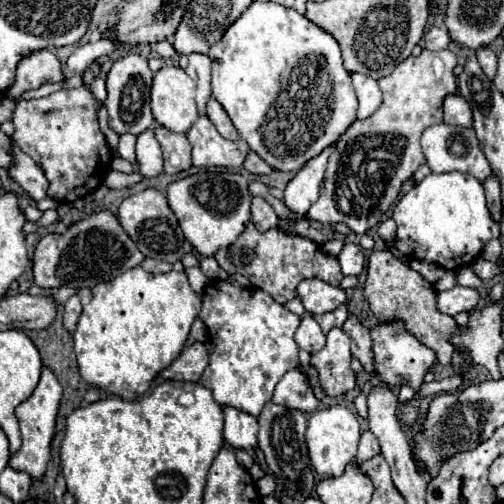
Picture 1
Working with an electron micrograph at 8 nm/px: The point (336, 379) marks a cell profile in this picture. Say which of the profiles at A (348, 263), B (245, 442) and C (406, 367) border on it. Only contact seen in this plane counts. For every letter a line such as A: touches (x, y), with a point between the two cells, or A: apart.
A: apart
B: apart
C: apart

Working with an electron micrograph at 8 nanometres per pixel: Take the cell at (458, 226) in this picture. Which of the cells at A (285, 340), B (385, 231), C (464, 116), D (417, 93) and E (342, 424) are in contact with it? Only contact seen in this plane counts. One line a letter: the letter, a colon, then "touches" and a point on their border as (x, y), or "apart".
A: apart
B: touches (396, 229)
C: apart
D: touches (396, 201)
E: apart

